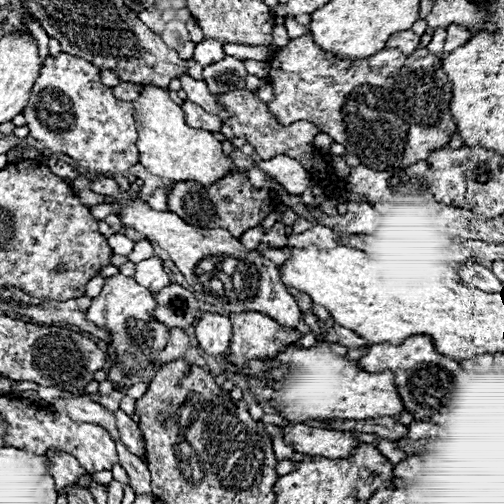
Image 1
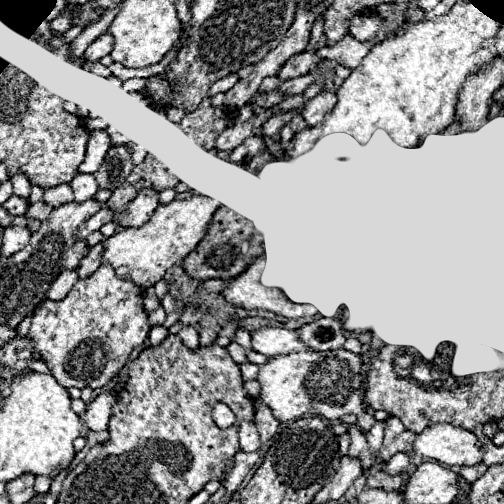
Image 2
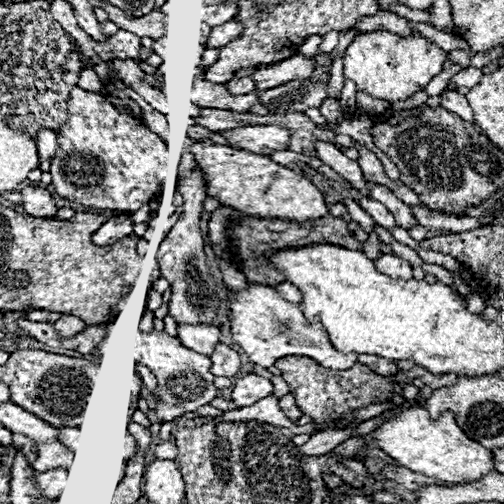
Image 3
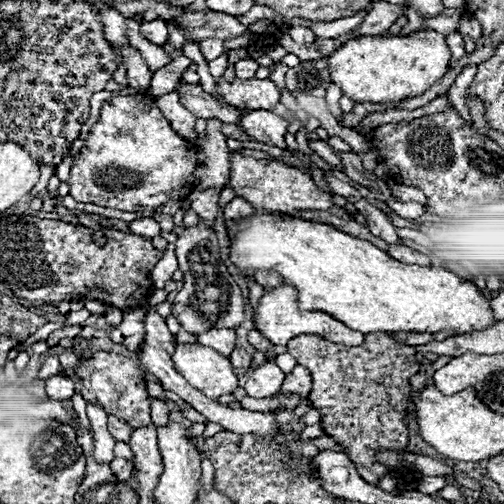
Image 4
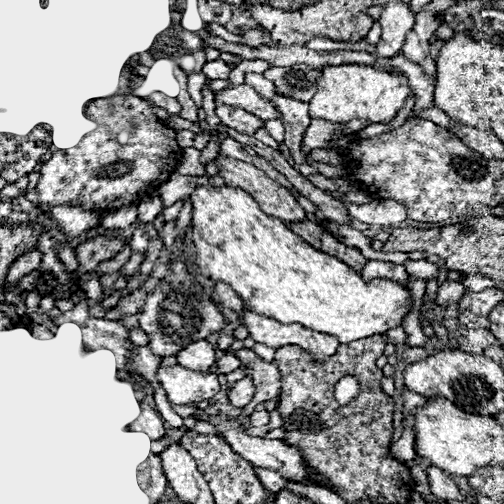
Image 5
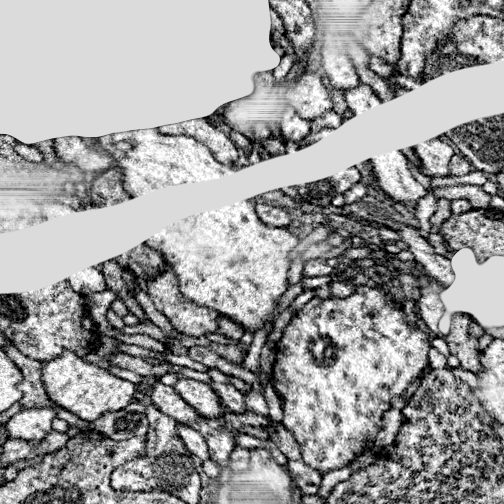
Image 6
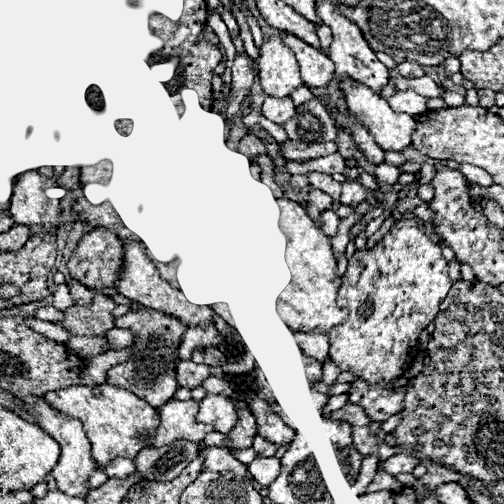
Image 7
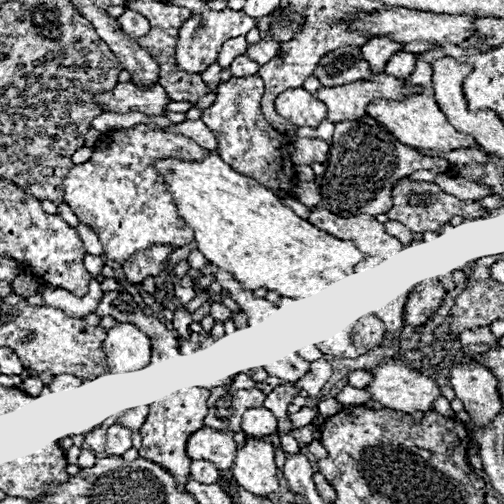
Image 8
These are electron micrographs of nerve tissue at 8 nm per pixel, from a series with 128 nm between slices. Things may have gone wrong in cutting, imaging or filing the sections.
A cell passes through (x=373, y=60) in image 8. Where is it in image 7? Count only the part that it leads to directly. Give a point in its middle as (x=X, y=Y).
(x=101, y=501)

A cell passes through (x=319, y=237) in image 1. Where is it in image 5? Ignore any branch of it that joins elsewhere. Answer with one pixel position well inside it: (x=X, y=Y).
(x=373, y=270)

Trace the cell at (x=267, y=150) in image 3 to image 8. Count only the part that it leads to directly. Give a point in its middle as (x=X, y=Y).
(x=299, y=107)

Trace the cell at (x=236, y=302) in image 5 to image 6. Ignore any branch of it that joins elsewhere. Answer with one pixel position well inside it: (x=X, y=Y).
(x=277, y=217)

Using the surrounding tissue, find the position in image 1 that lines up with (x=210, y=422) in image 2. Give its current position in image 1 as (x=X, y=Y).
(x=52, y=259)

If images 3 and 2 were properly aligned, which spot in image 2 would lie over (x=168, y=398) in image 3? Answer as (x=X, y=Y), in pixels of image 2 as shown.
(x=341, y=397)

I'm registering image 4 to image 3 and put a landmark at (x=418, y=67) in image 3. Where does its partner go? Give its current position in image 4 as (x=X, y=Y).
(x=420, y=53)

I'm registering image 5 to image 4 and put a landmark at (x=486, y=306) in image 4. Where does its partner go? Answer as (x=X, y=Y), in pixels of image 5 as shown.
(x=435, y=306)

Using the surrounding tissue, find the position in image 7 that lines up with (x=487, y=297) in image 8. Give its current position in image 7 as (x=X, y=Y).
(x=18, y=264)

